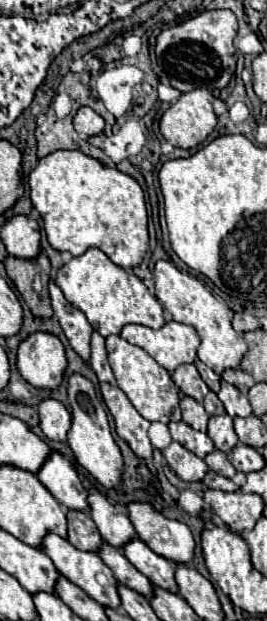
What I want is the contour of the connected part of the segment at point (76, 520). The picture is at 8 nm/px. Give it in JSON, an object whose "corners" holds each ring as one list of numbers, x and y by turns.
{"corners":[[69,510,67,512,67,522,69,522,69,538,67,540,79,550,97,552,103,538,97,532,97,526,91,520,91,516,83,514,83,512]]}

